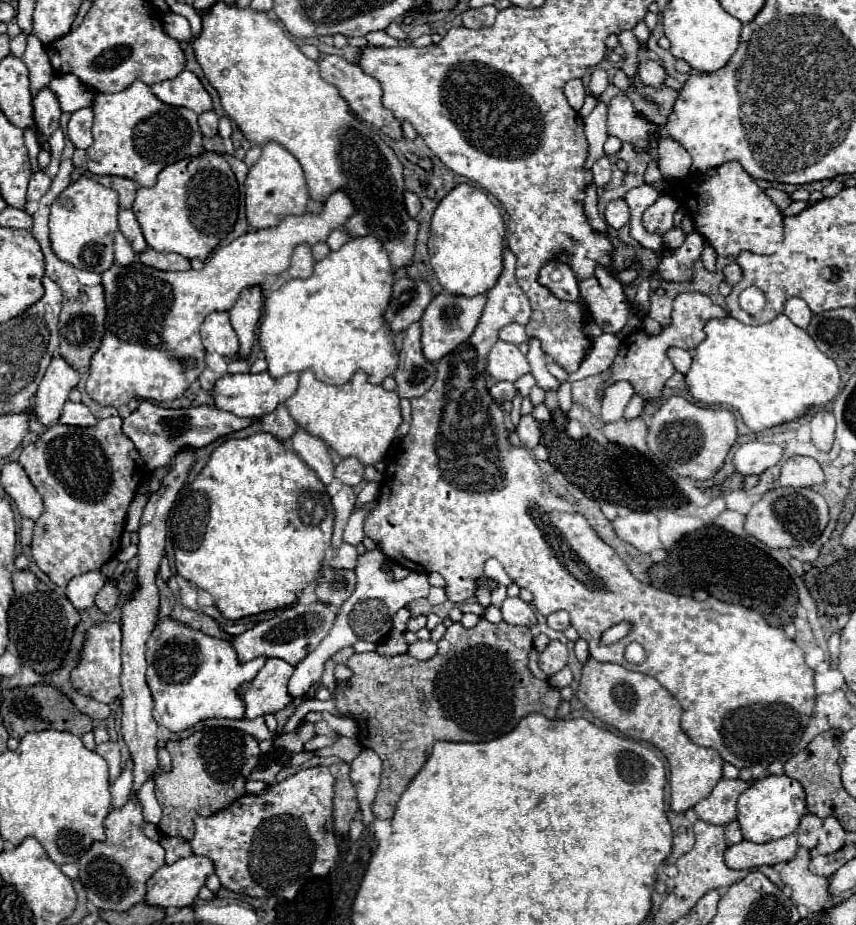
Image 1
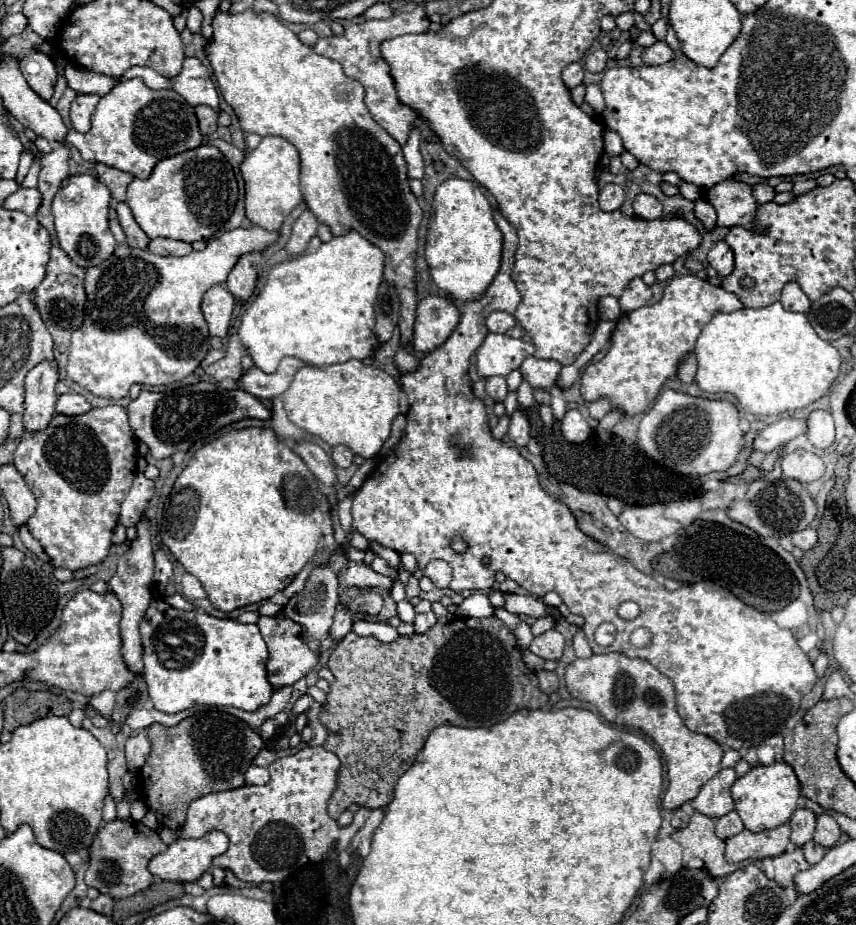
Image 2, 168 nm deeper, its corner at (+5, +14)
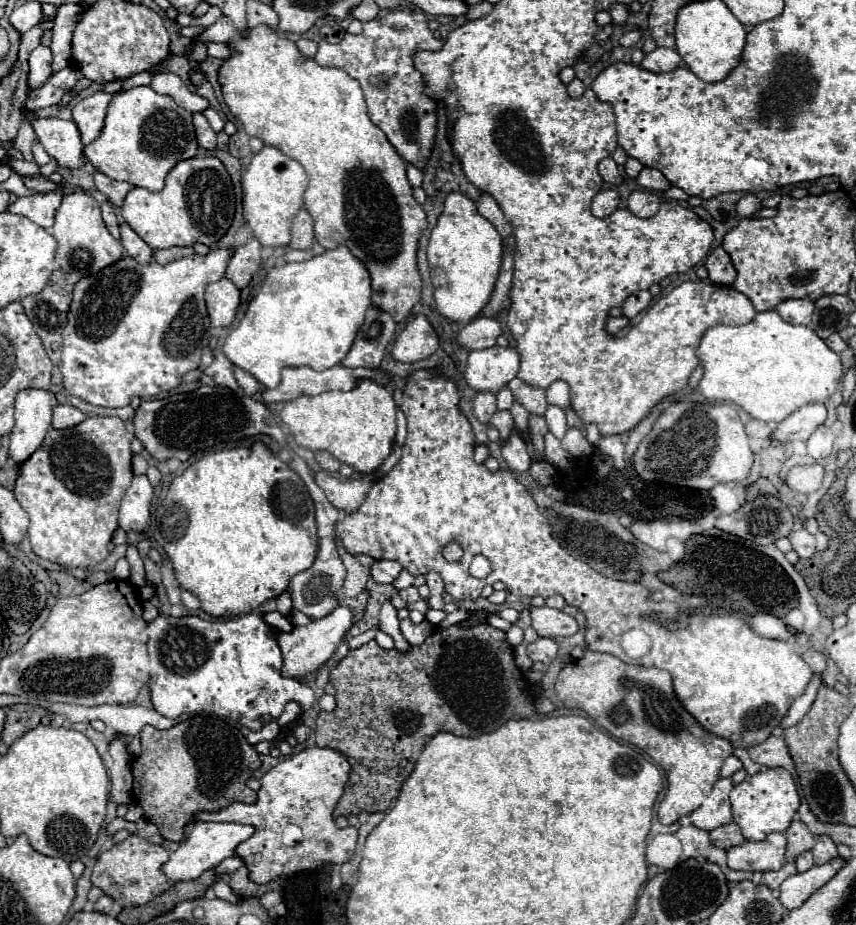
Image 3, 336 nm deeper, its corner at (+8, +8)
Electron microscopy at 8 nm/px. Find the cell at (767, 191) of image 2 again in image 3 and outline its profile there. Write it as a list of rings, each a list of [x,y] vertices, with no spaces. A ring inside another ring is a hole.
[[[745,194],[741,200],[739,200],[739,204],[737,204],[737,214],[739,216],[753,216],[757,210],[761,210],[761,202],[759,202],[759,198],[757,196],[753,196],[753,194]]]

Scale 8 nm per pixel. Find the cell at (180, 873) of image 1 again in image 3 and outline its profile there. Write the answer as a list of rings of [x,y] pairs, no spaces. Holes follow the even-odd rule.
[[[197,822],[193,830],[187,834],[187,838],[179,844],[179,848],[169,856],[169,860],[163,864],[163,872],[171,882],[179,880],[195,880],[199,878],[205,870],[215,868],[221,864],[225,858],[235,854],[235,848],[251,838],[255,832],[253,826],[249,824],[235,824],[235,822]]]

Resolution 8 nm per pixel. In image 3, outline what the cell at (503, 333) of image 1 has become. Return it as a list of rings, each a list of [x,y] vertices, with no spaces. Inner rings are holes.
[[[479,316],[459,330],[457,342],[465,350],[485,350],[495,344],[499,334],[501,334],[501,326],[497,320],[487,318],[487,316]]]

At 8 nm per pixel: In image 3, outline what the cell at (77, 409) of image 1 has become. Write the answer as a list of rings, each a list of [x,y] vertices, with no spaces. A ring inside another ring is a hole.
[[[59,404],[53,408],[53,428],[57,428],[57,430],[73,428],[73,426],[81,424],[85,418],[87,416],[71,404]]]

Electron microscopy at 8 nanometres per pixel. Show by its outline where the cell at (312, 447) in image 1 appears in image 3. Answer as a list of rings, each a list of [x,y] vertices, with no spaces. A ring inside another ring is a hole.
[[[317,472],[315,474],[315,482],[325,492],[327,500],[337,510],[343,510],[349,514],[359,510],[361,502],[365,500],[365,494],[369,492],[369,486],[373,482],[371,478],[373,476],[367,474],[367,476],[361,476],[355,480],[339,480],[339,478],[331,476],[329,472]]]

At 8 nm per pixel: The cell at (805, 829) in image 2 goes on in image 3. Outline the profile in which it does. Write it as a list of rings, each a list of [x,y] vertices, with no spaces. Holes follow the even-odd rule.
[[[799,820],[791,822],[791,826],[787,828],[785,836],[787,836],[787,854],[785,854],[787,862],[793,862],[801,852],[811,850],[815,846],[815,836]]]

